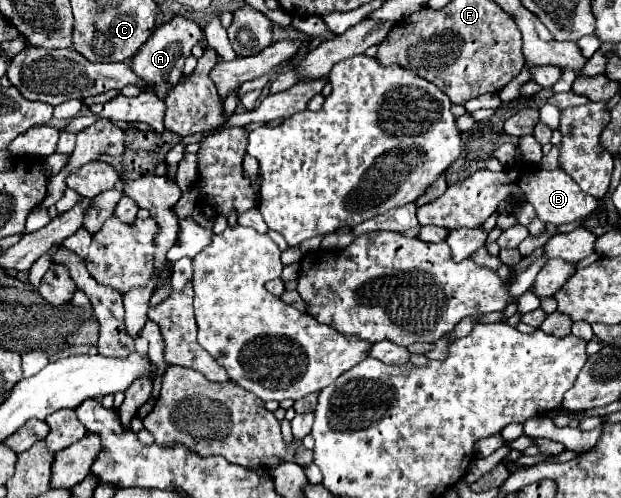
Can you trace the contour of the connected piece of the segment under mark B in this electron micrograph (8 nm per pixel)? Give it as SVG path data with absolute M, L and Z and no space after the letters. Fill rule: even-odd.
M514 166L506 168L502 172L490 172L490 170L478 170L474 176L468 176L466 180L452 184L446 188L446 192L430 202L418 208L416 216L418 222L432 224L432 226L442 226L446 230L456 230L456 228L478 228L484 224L484 220L496 212L498 204L502 200L514 198L518 202L530 202L542 222L552 222L554 226L574 222L586 214L590 214L596 206L598 200L590 198L580 190L580 186L564 174L564 170L536 170L532 166Z

